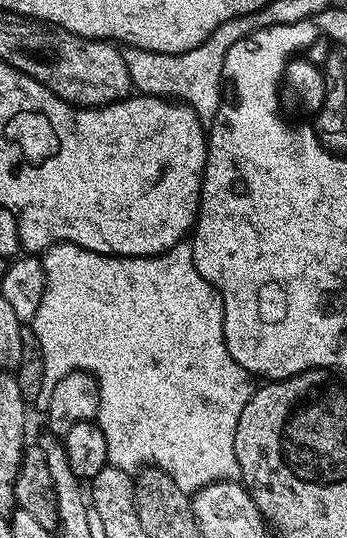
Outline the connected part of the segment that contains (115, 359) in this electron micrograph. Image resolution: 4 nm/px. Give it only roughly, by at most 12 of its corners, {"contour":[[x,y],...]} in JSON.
{"contour":[[191,242],[43,251],[45,384],[195,493],[254,379]]}

